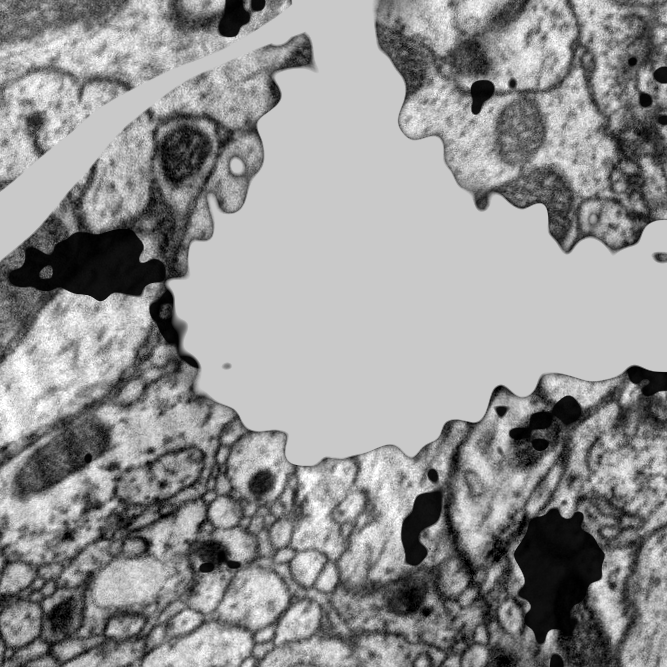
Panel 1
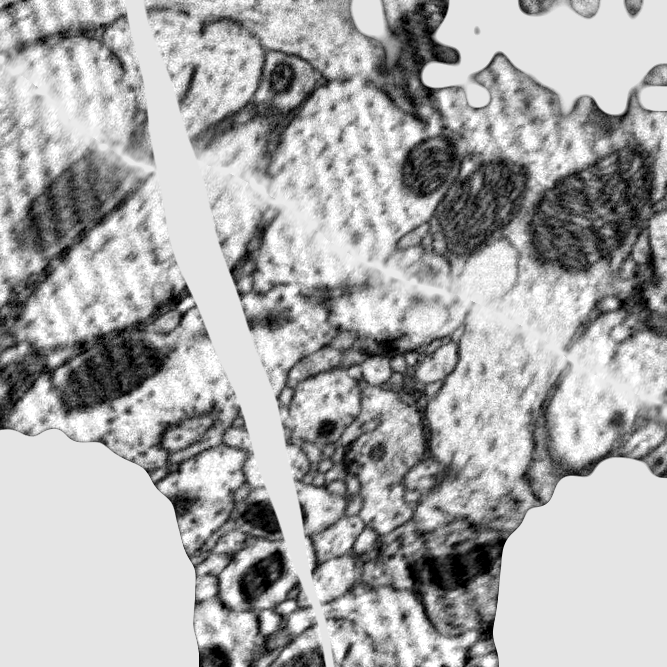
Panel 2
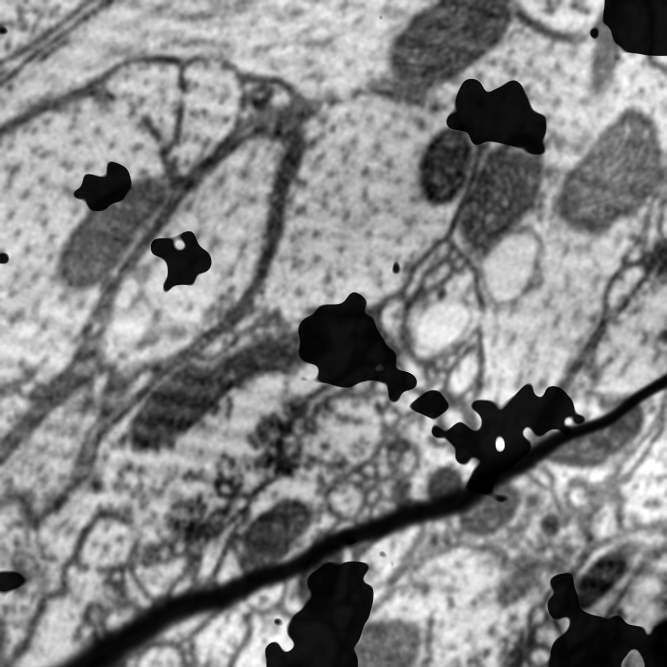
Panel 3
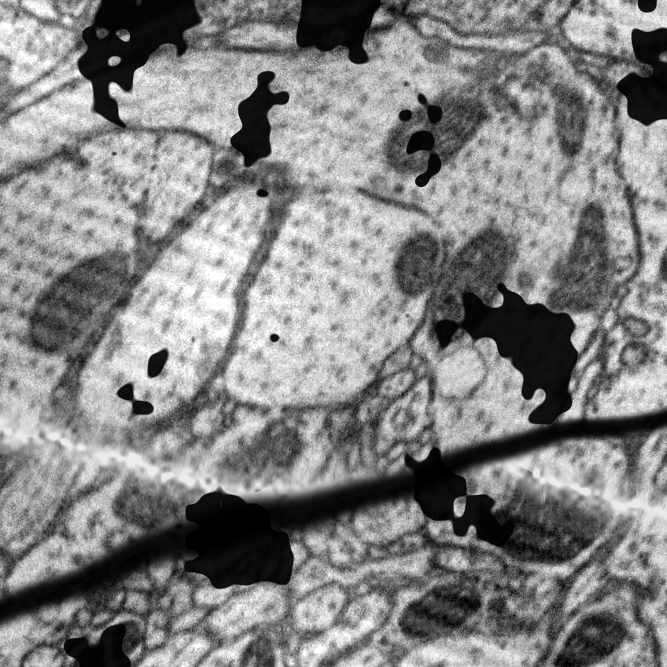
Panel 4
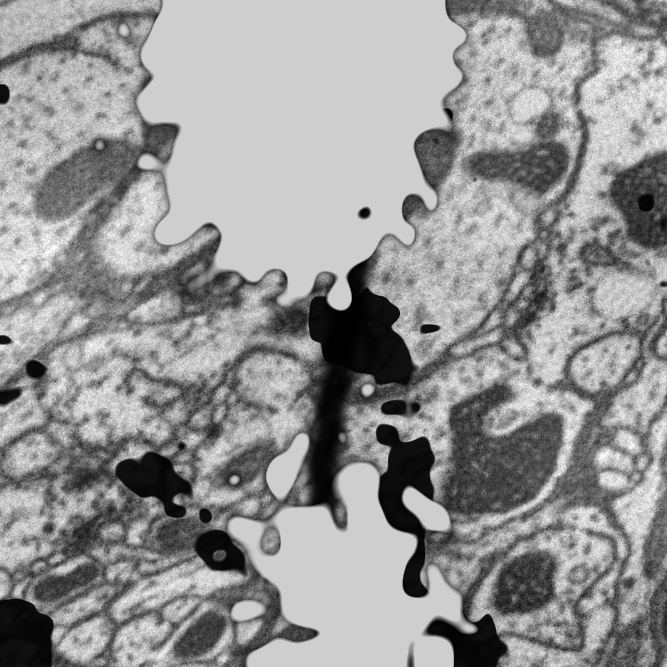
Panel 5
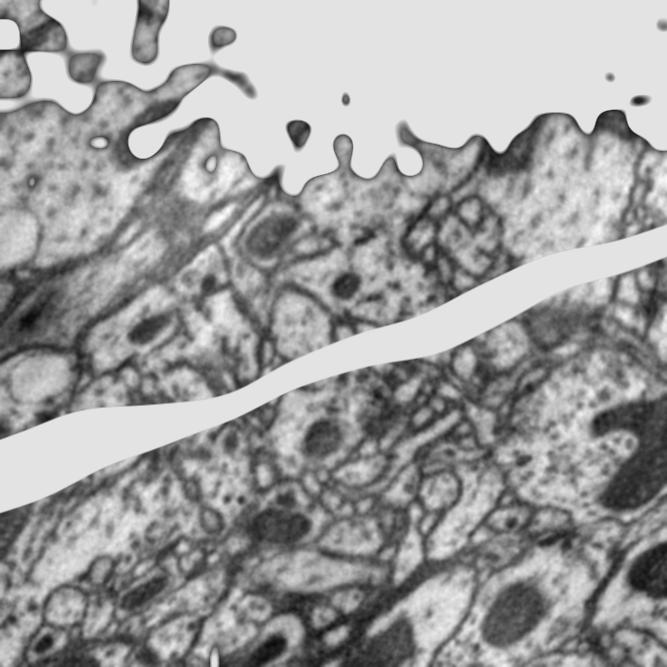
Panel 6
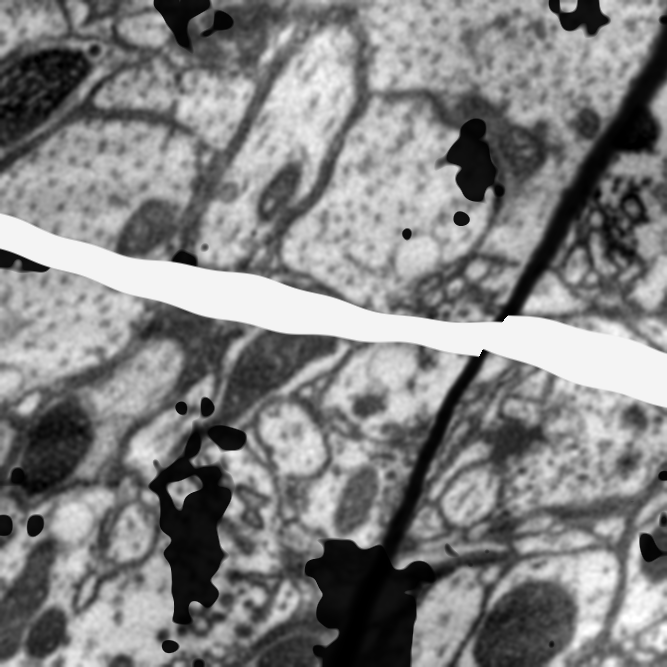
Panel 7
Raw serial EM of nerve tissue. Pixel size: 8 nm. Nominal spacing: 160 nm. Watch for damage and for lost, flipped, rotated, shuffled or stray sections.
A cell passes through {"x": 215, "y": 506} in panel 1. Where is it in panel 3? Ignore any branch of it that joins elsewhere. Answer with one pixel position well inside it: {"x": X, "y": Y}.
{"x": 345, "y": 500}

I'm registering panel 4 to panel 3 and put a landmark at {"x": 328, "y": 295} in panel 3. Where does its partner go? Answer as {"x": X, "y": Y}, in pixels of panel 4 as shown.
{"x": 280, "y": 400}

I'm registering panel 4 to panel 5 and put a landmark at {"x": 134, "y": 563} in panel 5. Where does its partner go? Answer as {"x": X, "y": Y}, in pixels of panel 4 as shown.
{"x": 170, "y": 619}

